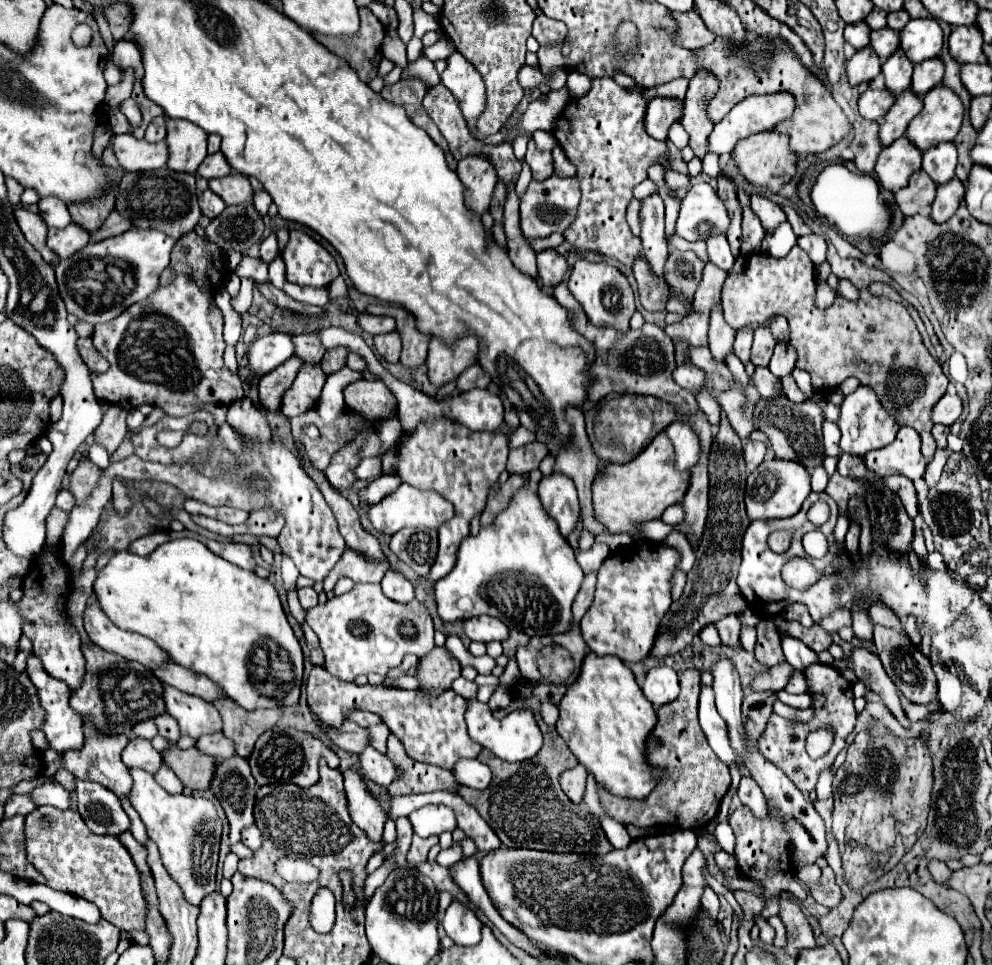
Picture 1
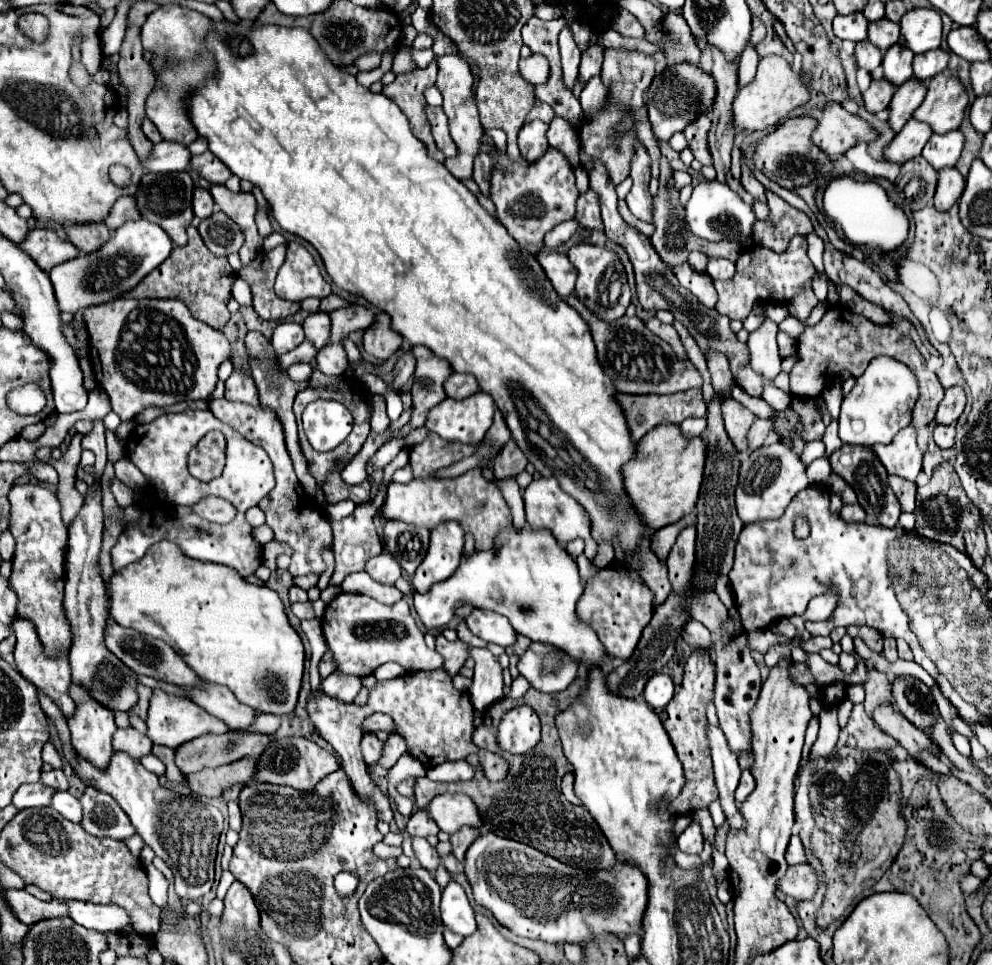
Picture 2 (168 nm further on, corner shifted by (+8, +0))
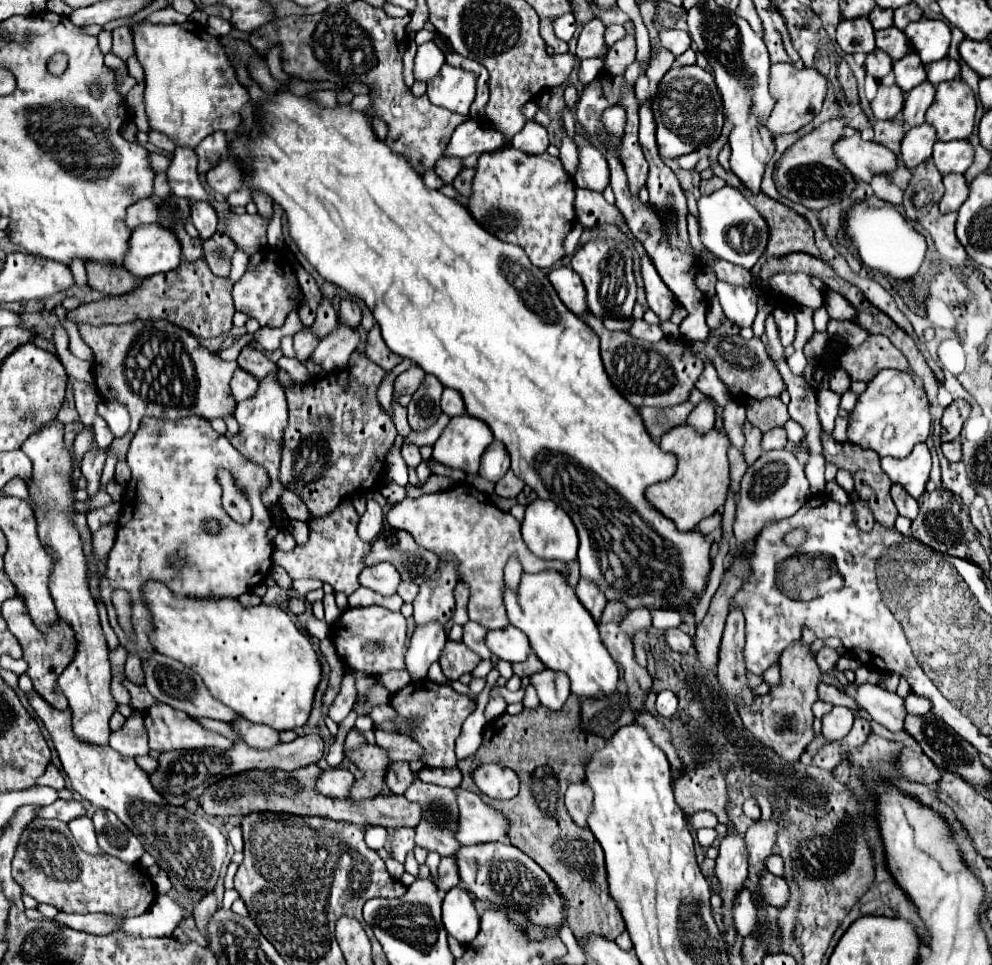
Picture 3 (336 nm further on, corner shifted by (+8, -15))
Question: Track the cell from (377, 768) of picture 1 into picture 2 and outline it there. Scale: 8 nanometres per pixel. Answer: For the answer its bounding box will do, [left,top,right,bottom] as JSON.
[388,754,426,790]

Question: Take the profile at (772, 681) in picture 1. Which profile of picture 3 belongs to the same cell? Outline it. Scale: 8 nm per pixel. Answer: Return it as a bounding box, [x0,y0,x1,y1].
[818,683,862,711]

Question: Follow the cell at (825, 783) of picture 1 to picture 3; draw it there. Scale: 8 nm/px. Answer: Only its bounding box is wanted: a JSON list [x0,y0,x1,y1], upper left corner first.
[822,707,854,741]

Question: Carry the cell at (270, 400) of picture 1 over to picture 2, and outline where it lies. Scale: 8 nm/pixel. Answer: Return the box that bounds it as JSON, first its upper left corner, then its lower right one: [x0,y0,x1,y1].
[278,340,316,368]

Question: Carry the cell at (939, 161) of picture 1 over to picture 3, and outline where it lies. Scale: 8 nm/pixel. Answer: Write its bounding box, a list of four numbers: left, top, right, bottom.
[932,139,974,175]

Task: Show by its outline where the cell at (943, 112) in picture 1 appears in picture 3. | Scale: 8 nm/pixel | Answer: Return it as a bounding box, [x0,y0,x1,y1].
[926,79,976,141]

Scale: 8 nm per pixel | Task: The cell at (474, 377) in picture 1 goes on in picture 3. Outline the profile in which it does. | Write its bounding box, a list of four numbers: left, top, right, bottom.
[440,389,466,417]

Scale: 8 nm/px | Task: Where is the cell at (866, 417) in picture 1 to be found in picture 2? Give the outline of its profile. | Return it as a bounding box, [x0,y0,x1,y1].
[838,356,918,446]

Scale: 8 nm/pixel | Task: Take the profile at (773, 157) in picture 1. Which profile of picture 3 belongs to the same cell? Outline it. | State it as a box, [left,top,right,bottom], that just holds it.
[774,119,856,209]

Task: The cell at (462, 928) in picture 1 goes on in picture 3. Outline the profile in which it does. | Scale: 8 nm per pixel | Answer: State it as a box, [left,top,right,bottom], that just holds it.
[442,887,480,943]

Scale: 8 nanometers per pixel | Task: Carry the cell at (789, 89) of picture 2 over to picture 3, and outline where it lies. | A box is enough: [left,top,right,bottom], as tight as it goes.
[762,63,826,135]

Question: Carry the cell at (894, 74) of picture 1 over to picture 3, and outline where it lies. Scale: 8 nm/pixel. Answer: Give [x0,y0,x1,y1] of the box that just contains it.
[894,51,926,93]

